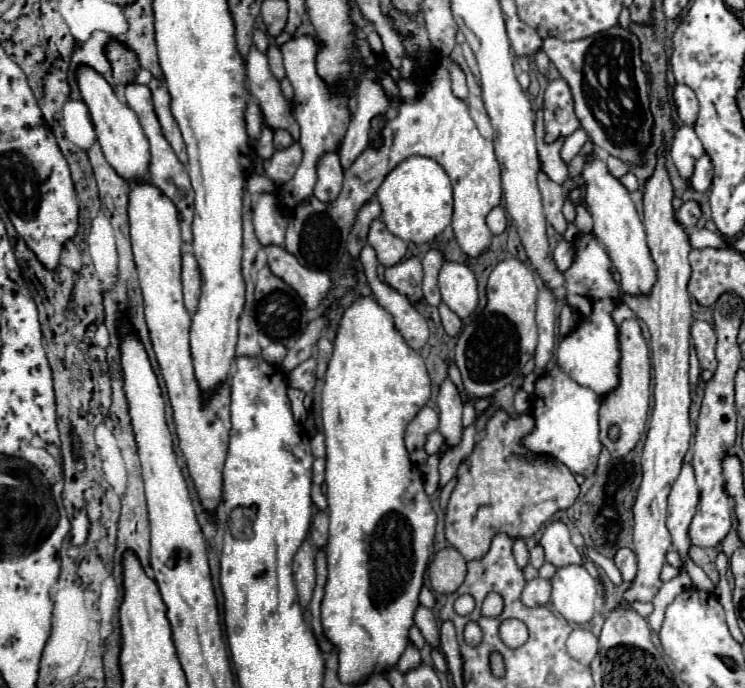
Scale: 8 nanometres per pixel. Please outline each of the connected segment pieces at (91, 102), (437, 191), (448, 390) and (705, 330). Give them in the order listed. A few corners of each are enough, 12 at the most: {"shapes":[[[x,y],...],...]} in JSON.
{"shapes":[[[88,66],[82,100],[110,166],[148,178],[148,140],[136,112]],[[426,156],[376,192],[386,228],[430,242],[452,220],[452,186]],[[450,378],[438,392],[438,428],[448,446],[462,436],[462,398]],[[708,322],[692,324],[702,368],[714,372],[716,334]]]}

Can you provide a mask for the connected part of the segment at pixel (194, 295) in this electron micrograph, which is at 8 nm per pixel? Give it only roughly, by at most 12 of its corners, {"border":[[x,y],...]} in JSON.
{"border":[[182,254],[184,306],[194,314],[200,270],[194,254]]}

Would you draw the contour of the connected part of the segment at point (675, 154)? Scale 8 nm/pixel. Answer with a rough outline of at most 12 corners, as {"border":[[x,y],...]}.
{"border":[[692,126],[674,134],[670,156],[682,178],[704,154]]}

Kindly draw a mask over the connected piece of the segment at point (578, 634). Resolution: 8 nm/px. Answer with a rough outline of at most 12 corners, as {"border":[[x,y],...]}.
{"border":[[574,628],[568,654],[590,664],[598,652],[598,638],[584,628]]}

